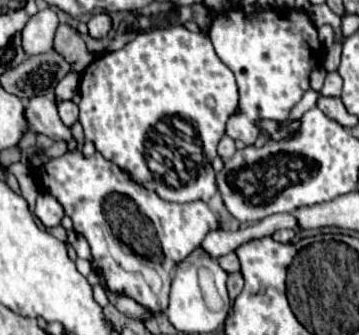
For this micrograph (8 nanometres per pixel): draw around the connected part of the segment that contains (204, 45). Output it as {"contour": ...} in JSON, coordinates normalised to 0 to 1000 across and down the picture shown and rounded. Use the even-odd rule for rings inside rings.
{"contour":[[[510,75],[471,81],[471,87],[415,87],[387,93],[376,116],[320,152],[298,158],[281,170],[265,170],[259,188],[231,212],[226,248],[220,248],[220,349],[226,373],[237,385],[237,415],[265,427],[265,445],[320,493],[331,493],[370,540],[398,552],[404,564],[432,570],[448,594],[460,600],[487,600],[487,606],[521,606],[521,600],[582,600],[604,576],[599,552],[599,516],[588,499],[588,481],[604,463],[604,427],[627,403],[627,367],[655,331],[666,307],[666,278],[660,278],[660,248],[655,224],[632,194],[610,182],[610,170],[593,152],[588,116],[571,99],[532,99]],[[465,343],[493,343],[538,385],[549,403],[560,403],[560,439],[565,439],[565,493],[554,516],[515,516],[504,528],[499,558],[471,558],[460,540],[432,540],[426,516],[415,510],[404,487],[404,403],[409,391],[454,349]]]}

